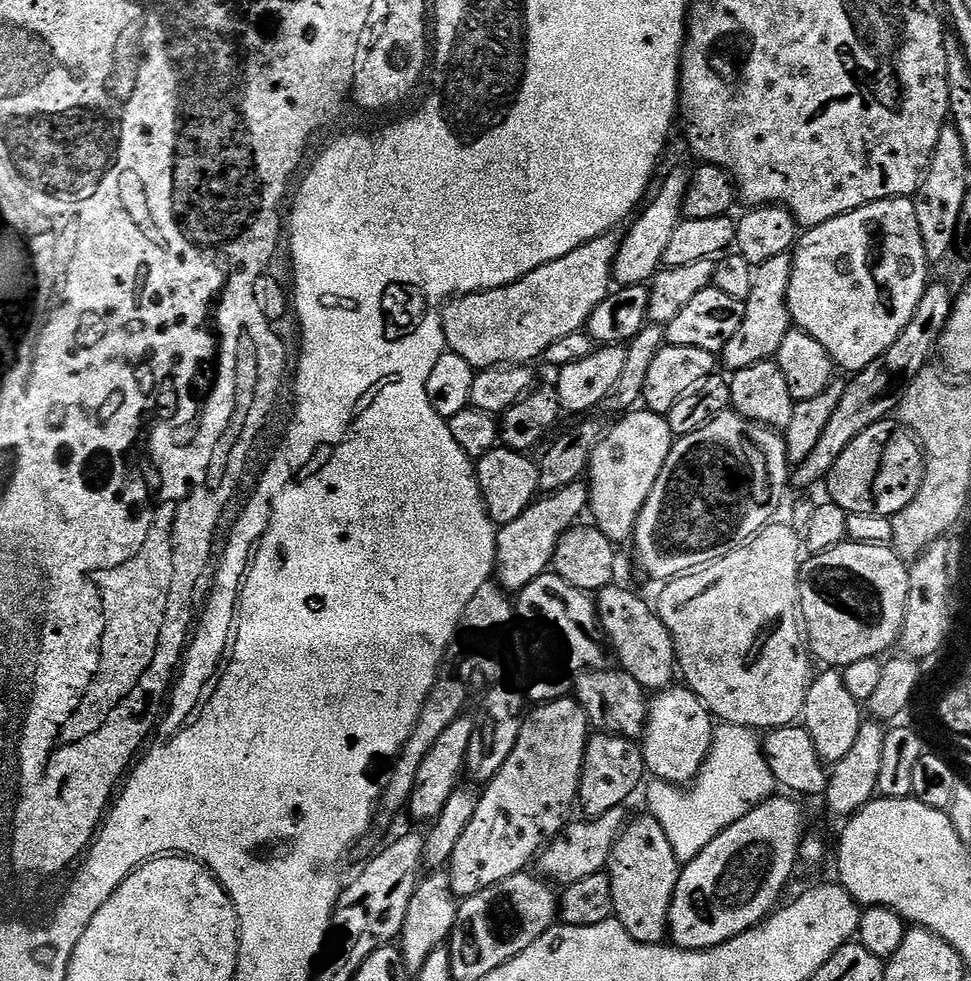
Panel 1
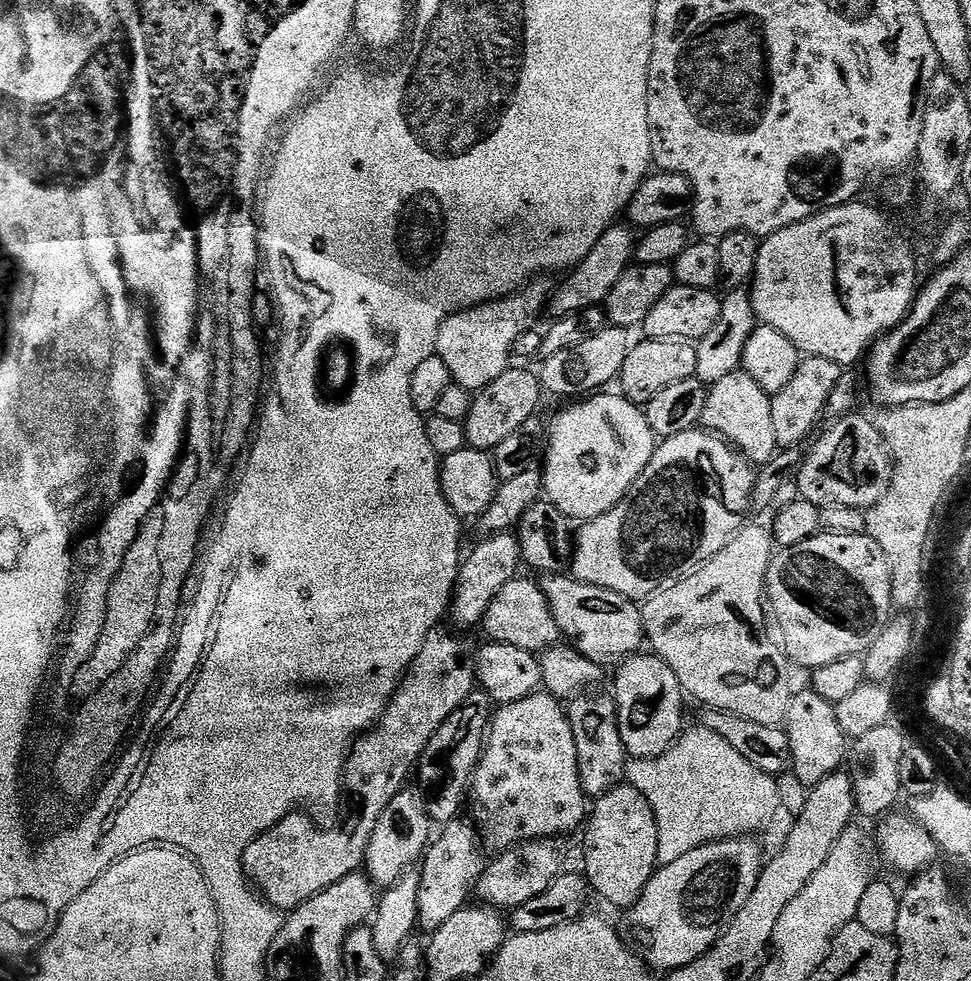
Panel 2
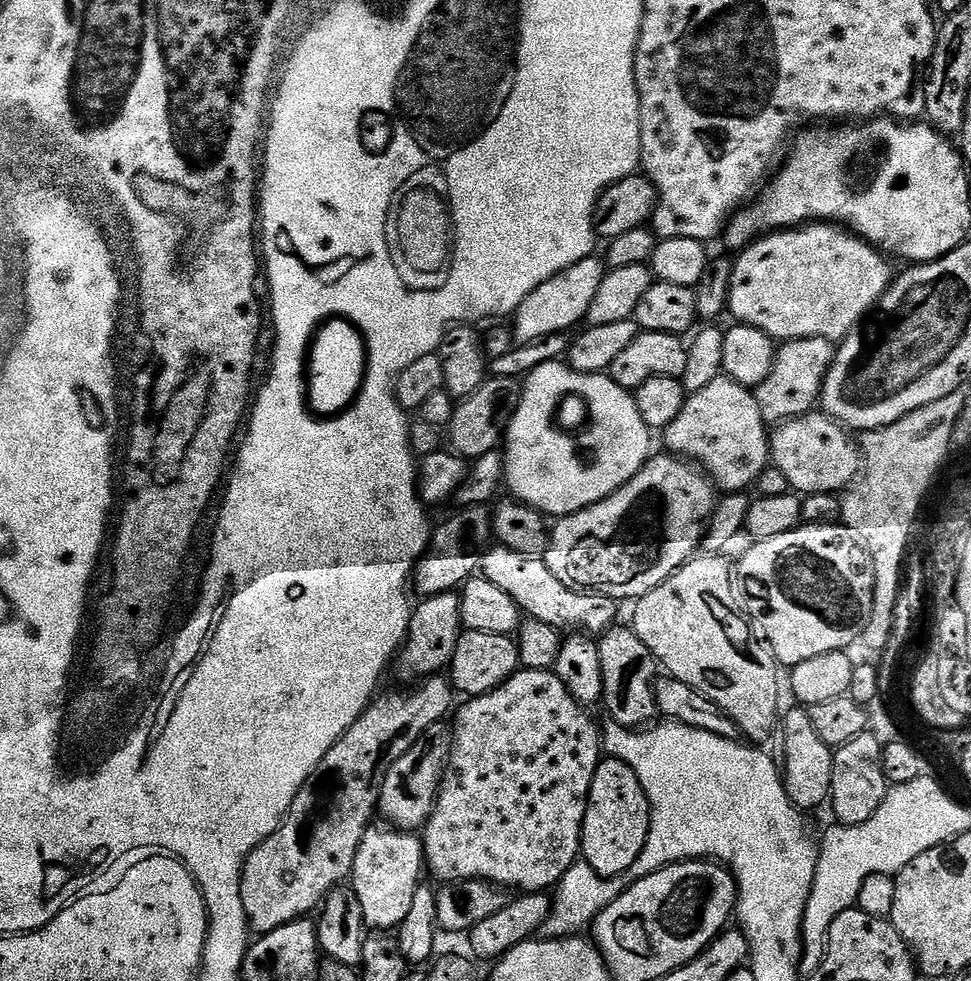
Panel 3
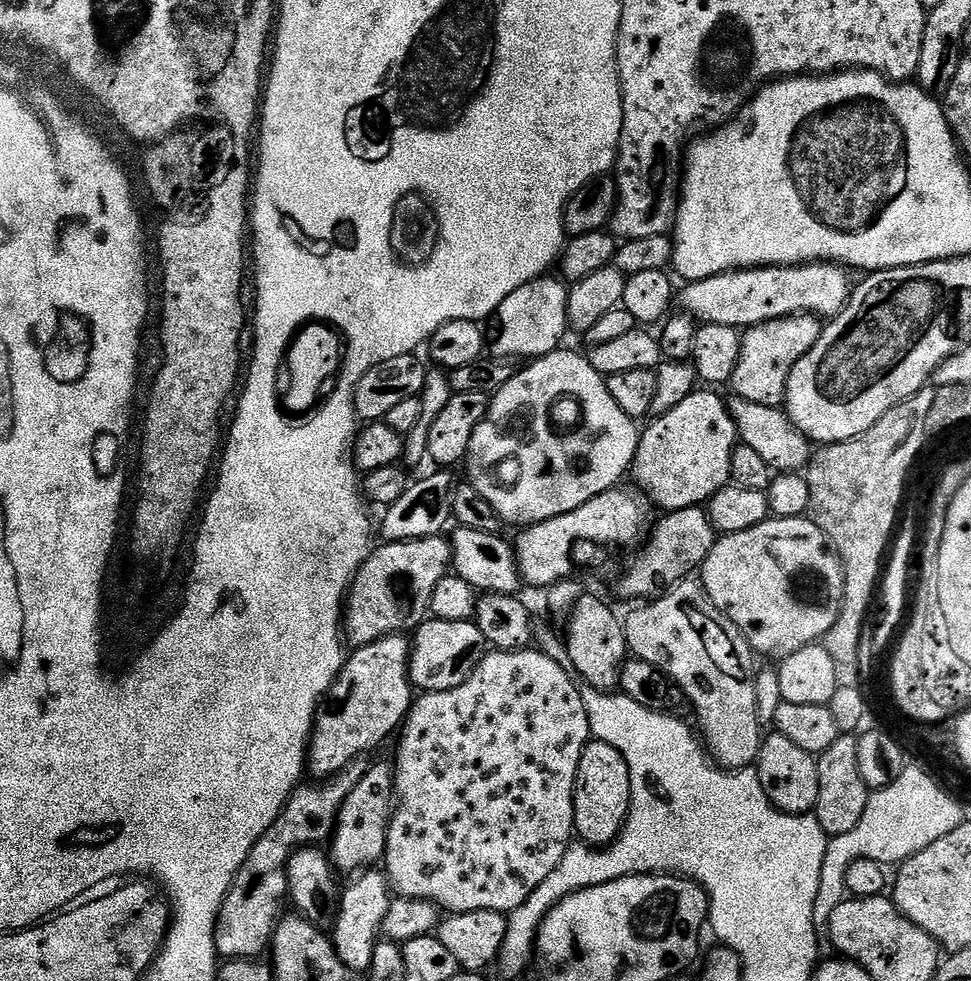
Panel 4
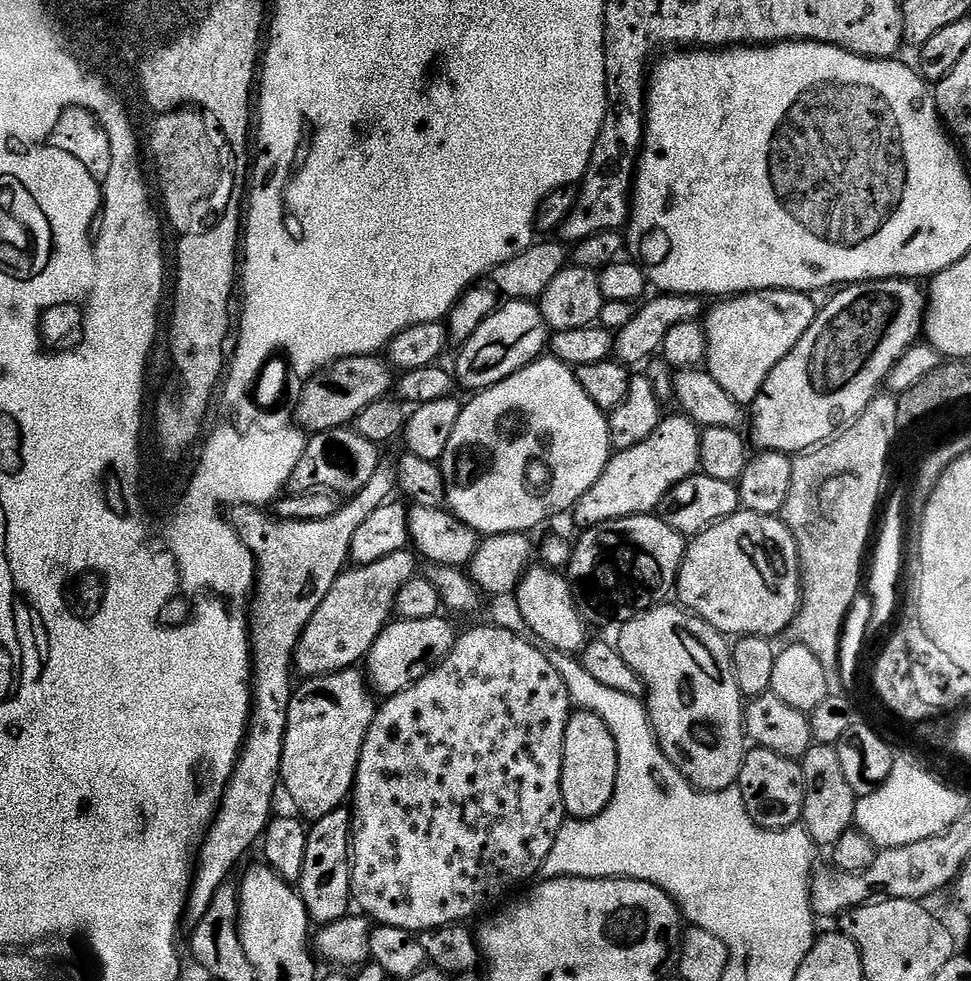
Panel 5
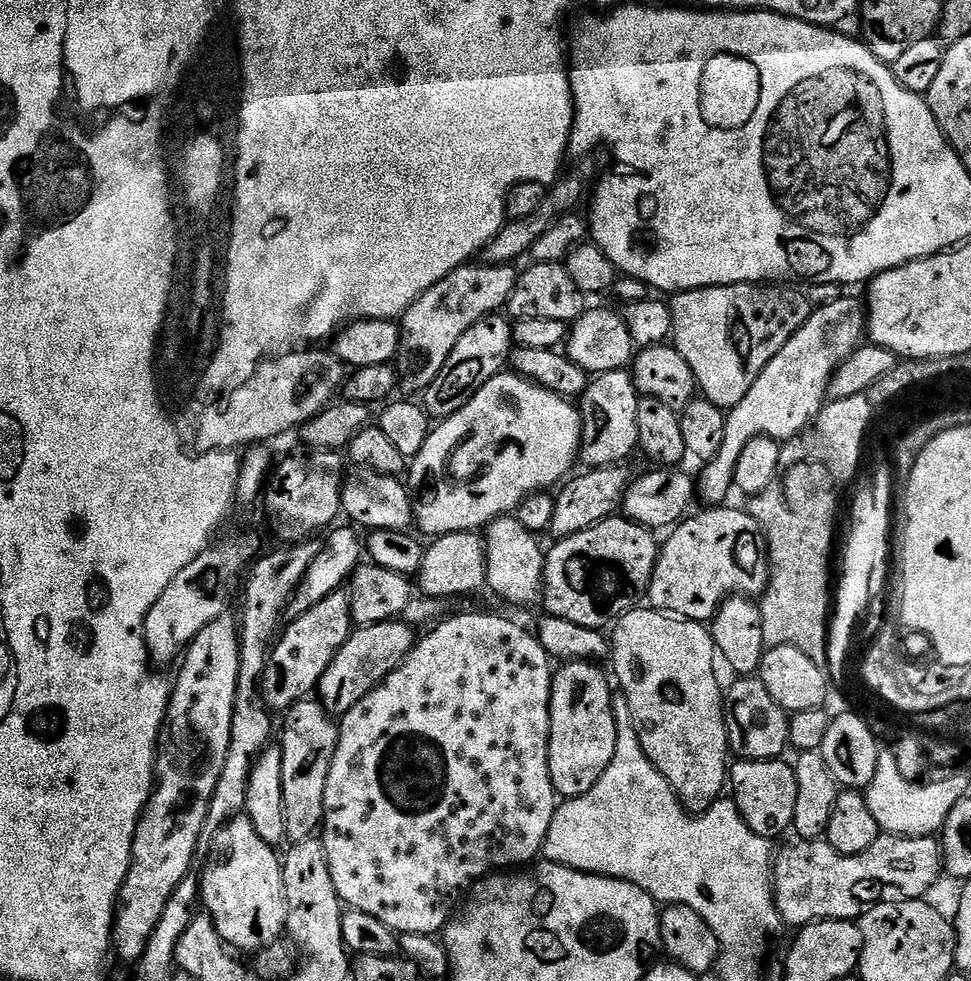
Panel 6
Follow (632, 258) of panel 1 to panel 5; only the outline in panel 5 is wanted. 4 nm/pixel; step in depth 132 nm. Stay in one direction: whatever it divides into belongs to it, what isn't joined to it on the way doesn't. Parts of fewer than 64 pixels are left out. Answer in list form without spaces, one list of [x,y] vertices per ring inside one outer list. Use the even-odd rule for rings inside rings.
[[[508,300],[479,324],[478,330],[462,345],[454,367],[455,381],[469,392],[484,391],[518,370],[540,359],[550,340],[550,329],[542,318],[539,303]]]

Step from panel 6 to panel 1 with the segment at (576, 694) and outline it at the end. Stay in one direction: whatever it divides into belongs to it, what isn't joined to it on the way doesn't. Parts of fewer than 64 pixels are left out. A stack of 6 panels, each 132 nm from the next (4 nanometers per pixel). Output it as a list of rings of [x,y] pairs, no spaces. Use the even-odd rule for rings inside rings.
[[[650,814],[643,815],[627,821],[624,831],[616,839],[606,873],[613,891],[614,919],[638,942],[663,945],[670,932],[672,899],[680,881],[682,865],[674,854],[674,846],[670,846],[666,838],[666,830],[662,830]]]

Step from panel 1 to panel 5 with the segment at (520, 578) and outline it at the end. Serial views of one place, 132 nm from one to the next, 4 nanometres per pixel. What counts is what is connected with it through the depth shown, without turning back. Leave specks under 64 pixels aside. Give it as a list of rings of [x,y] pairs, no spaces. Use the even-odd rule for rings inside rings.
[[[356,666],[328,676],[314,676],[303,683],[290,698],[279,783],[283,791],[288,791],[295,811],[305,821],[315,822],[345,807],[351,797],[362,746],[378,704],[372,701],[365,673]]]

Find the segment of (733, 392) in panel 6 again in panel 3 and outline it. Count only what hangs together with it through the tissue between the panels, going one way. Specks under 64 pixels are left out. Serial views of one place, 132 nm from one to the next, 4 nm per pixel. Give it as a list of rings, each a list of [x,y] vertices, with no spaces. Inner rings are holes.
[[[802,338],[781,343],[770,374],[754,389],[765,421],[793,420],[799,416],[807,416],[813,411],[817,407],[828,367],[835,357],[836,348],[833,341],[826,338]]]

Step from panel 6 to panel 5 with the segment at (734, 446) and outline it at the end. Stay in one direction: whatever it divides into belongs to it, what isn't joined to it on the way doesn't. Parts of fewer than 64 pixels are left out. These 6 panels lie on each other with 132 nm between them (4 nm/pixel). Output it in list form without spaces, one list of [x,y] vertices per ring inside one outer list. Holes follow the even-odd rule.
[[[905,278],[866,280],[862,284],[841,287],[834,302],[817,311],[810,330],[802,334],[798,346],[794,346],[794,350],[790,350],[790,354],[786,354],[786,358],[782,358],[782,362],[770,370],[770,378],[766,378],[760,395],[750,405],[751,443],[755,447],[757,444],[760,450],[803,454],[833,439],[839,412],[844,412],[845,421],[848,422],[861,416],[881,395],[898,358],[902,358],[904,351],[921,339],[926,315],[926,292],[920,286],[917,281]]]

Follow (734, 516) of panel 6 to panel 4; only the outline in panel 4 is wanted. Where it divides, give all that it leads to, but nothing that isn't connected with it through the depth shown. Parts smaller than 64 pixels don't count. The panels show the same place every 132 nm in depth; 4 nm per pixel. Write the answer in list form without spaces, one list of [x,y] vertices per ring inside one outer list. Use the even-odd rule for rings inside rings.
[[[795,516],[794,518],[769,518],[750,530],[741,532],[729,532],[721,535],[716,541],[714,550],[706,558],[703,568],[698,573],[699,583],[704,585],[704,593],[710,598],[710,602],[721,614],[730,621],[738,630],[744,633],[753,653],[769,656],[773,662],[785,660],[790,654],[802,650],[808,644],[823,641],[824,636],[838,622],[838,614],[844,605],[844,562],[836,555],[831,544],[828,543],[828,535],[822,531],[811,518]]]

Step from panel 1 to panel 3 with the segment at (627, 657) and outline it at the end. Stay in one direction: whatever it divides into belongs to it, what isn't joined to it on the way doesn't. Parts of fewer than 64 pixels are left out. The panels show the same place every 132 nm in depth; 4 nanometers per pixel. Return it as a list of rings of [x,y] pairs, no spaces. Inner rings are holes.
[[[492,546],[483,553],[482,575],[484,579],[494,582],[498,590],[506,590],[525,617],[546,622],[546,626],[554,626],[557,630],[570,628],[568,630],[579,630],[585,634],[603,634],[617,623],[617,601],[562,586],[562,582],[550,574],[539,556],[518,554],[518,550]]]

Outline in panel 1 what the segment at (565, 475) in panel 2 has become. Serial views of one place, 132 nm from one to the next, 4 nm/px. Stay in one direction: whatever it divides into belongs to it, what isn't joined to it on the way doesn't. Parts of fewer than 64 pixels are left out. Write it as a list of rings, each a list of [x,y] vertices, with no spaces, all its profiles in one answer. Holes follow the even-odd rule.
[[[632,410],[621,415],[612,429],[605,431],[600,438],[600,445],[594,450],[592,461],[588,463],[586,483],[590,501],[590,516],[598,525],[600,532],[606,534],[617,546],[626,545],[636,532],[638,514],[642,514],[642,506],[646,506],[646,498],[650,498],[650,490],[654,490],[654,482],[658,482],[658,474],[662,474],[662,466],[666,466],[666,458],[670,454],[674,437],[667,419],[647,410]]]

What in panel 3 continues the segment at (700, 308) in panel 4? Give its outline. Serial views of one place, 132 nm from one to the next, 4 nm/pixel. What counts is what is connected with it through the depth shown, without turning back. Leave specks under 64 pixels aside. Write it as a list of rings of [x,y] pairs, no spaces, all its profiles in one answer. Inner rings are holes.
[[[812,222],[753,239],[735,257],[728,283],[727,311],[737,324],[749,324],[772,337],[776,342],[802,338],[826,338],[839,342],[857,327],[879,305],[886,289],[892,285],[894,271],[887,264],[885,253],[866,240],[828,222]]]

